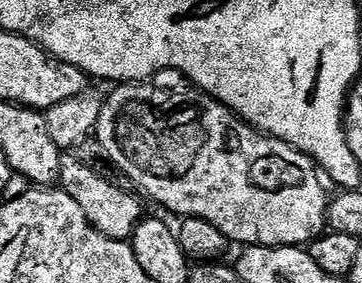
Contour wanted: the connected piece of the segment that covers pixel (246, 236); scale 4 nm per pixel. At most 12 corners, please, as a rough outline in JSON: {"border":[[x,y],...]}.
{"border":[[204,93],[104,96],[134,188],[226,240],[326,230],[313,160]]}

